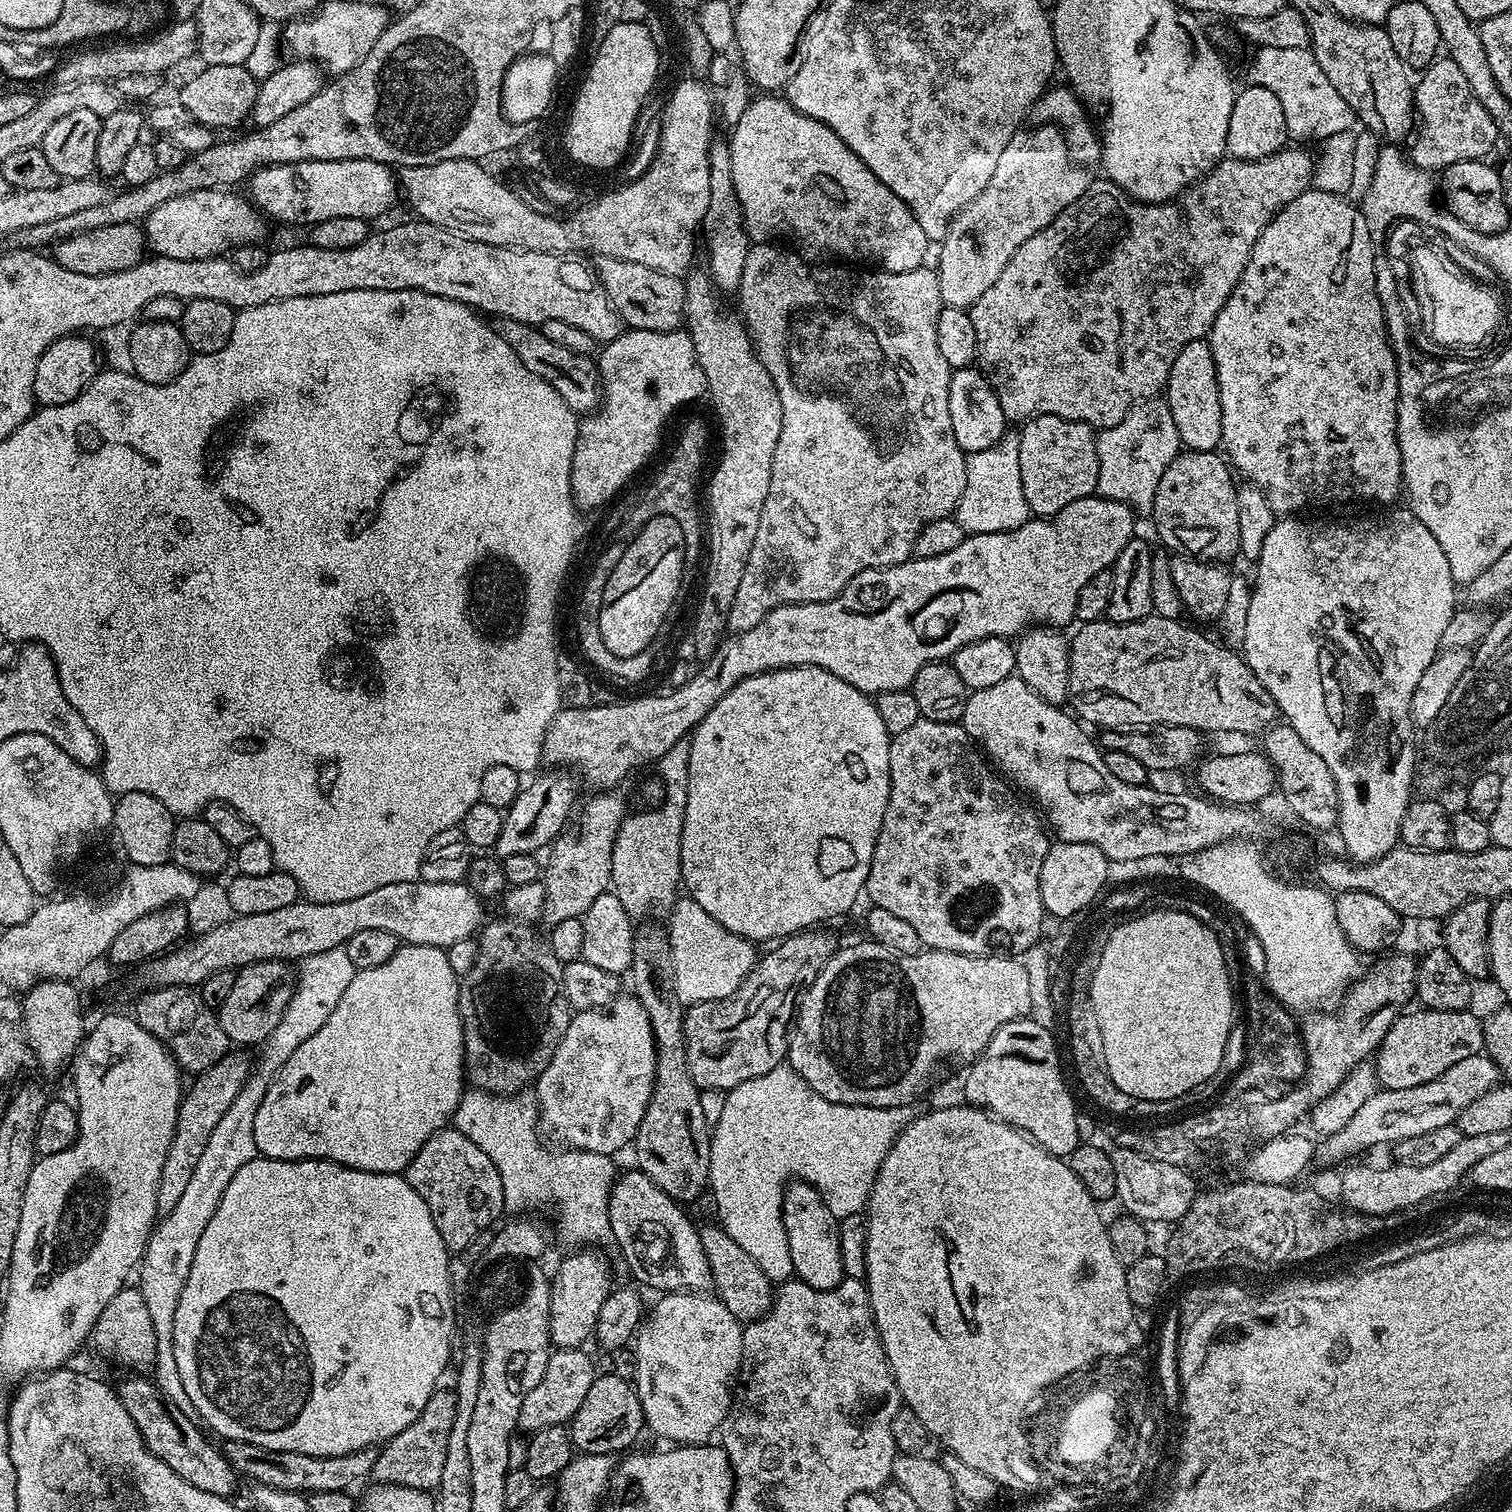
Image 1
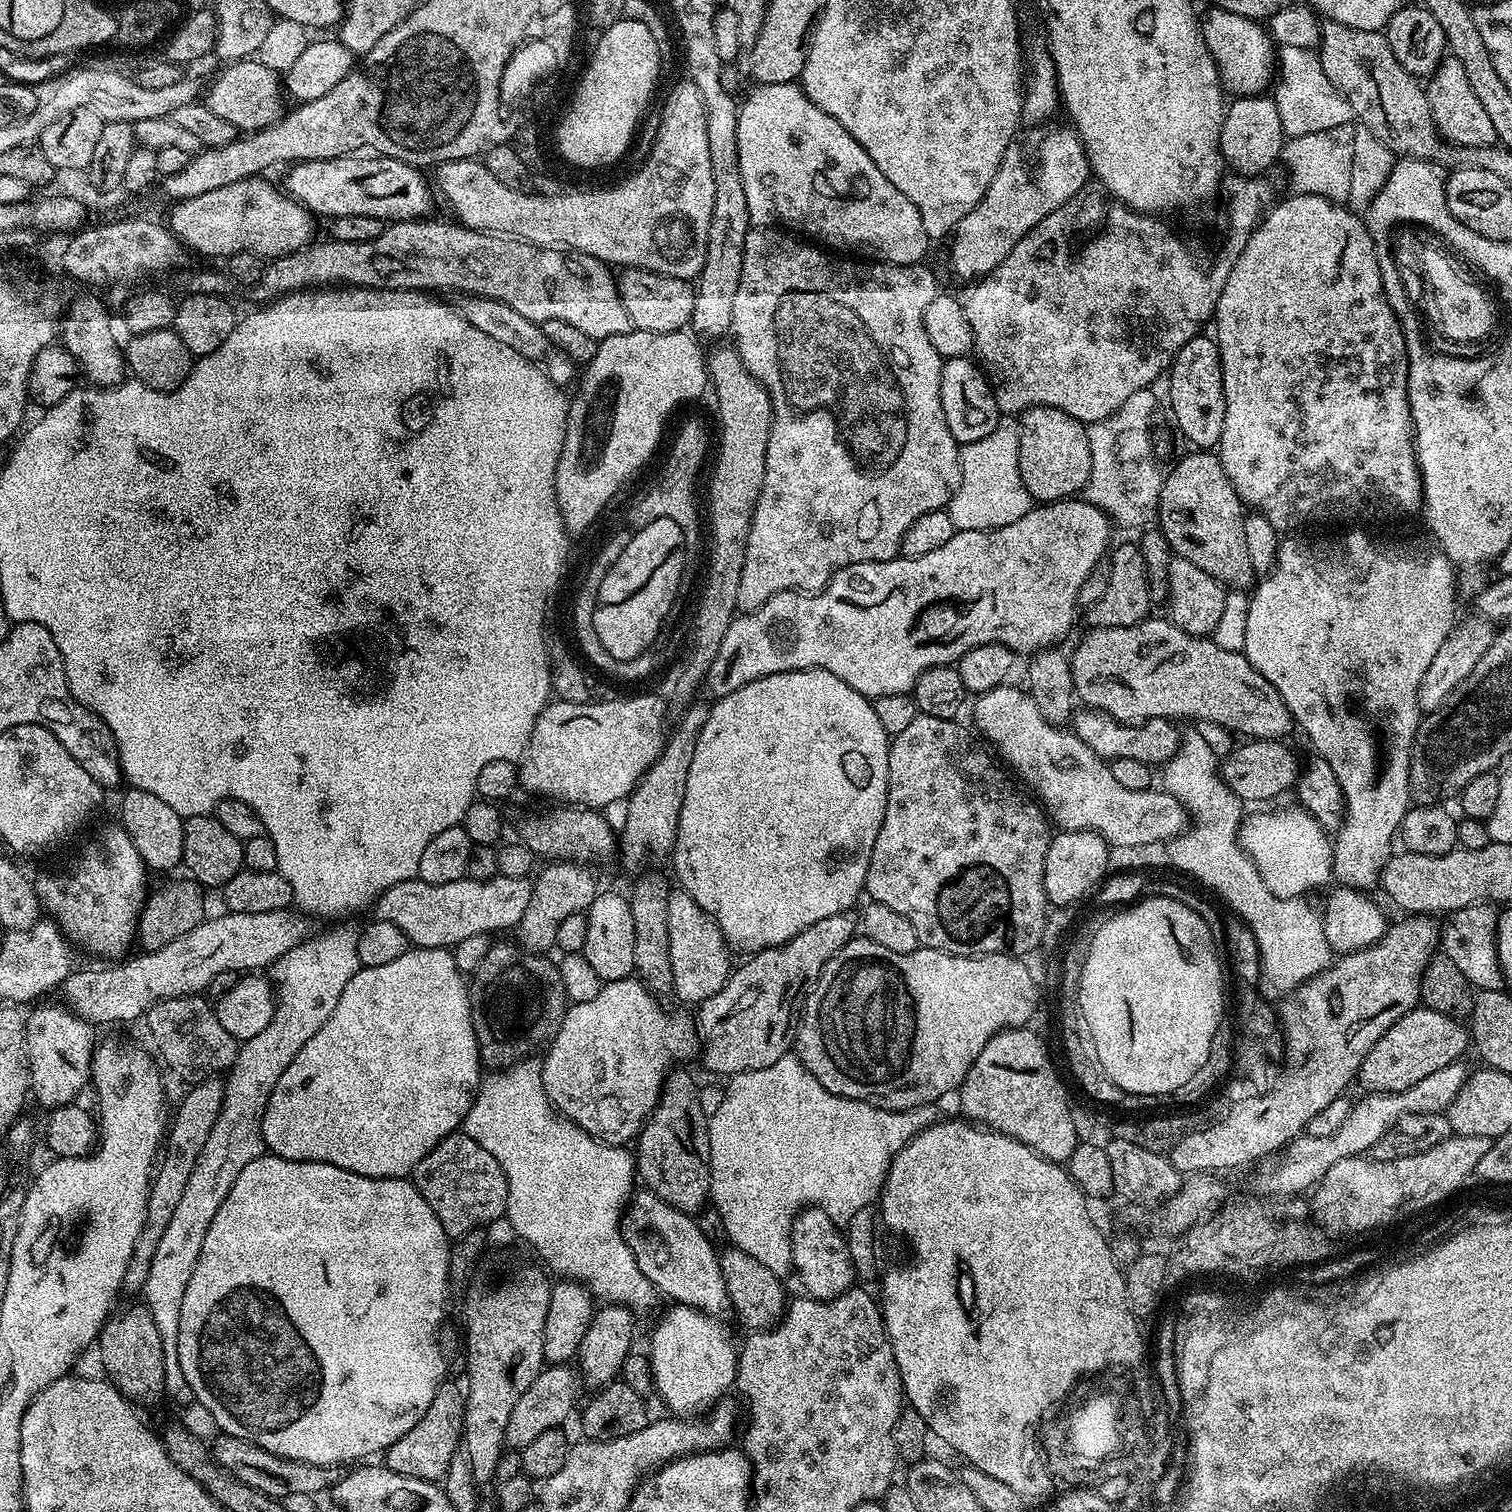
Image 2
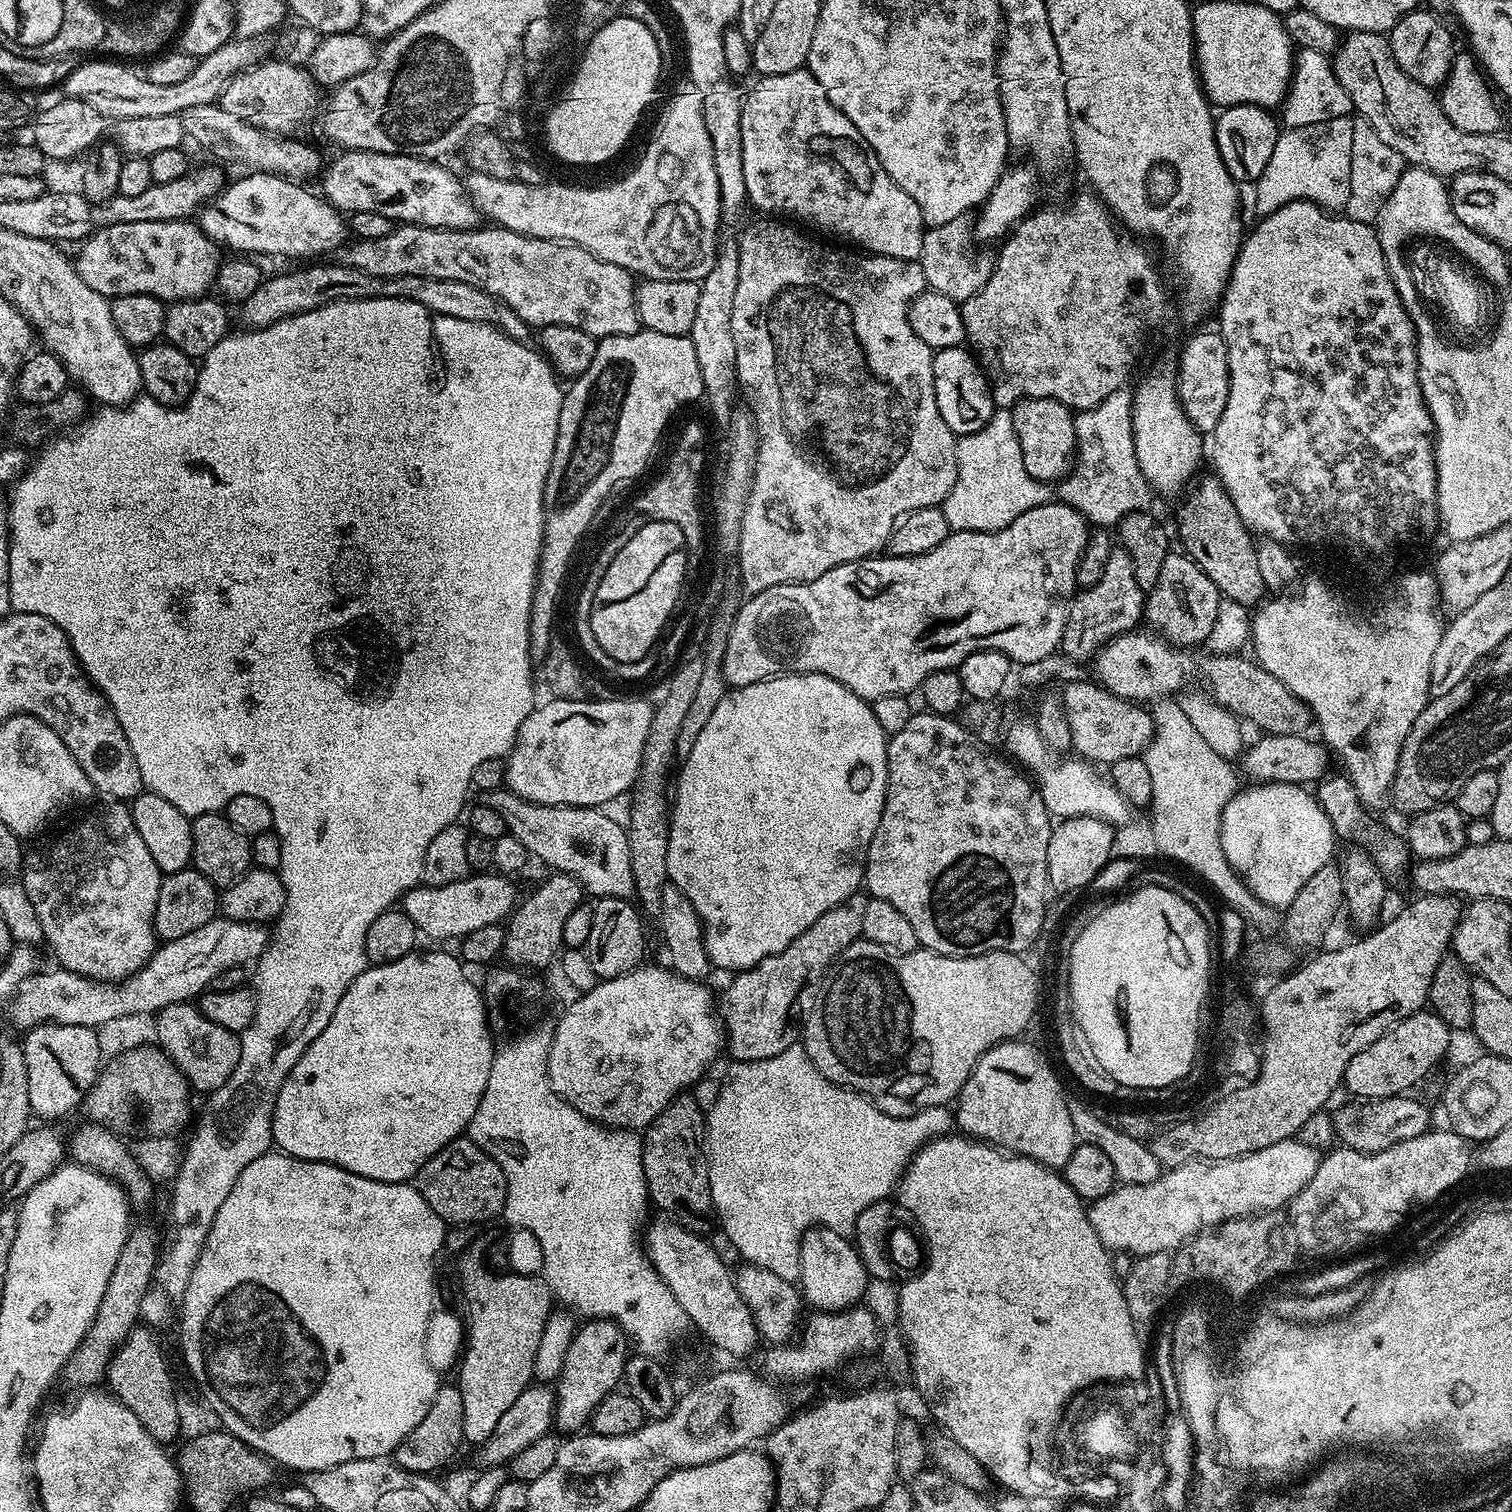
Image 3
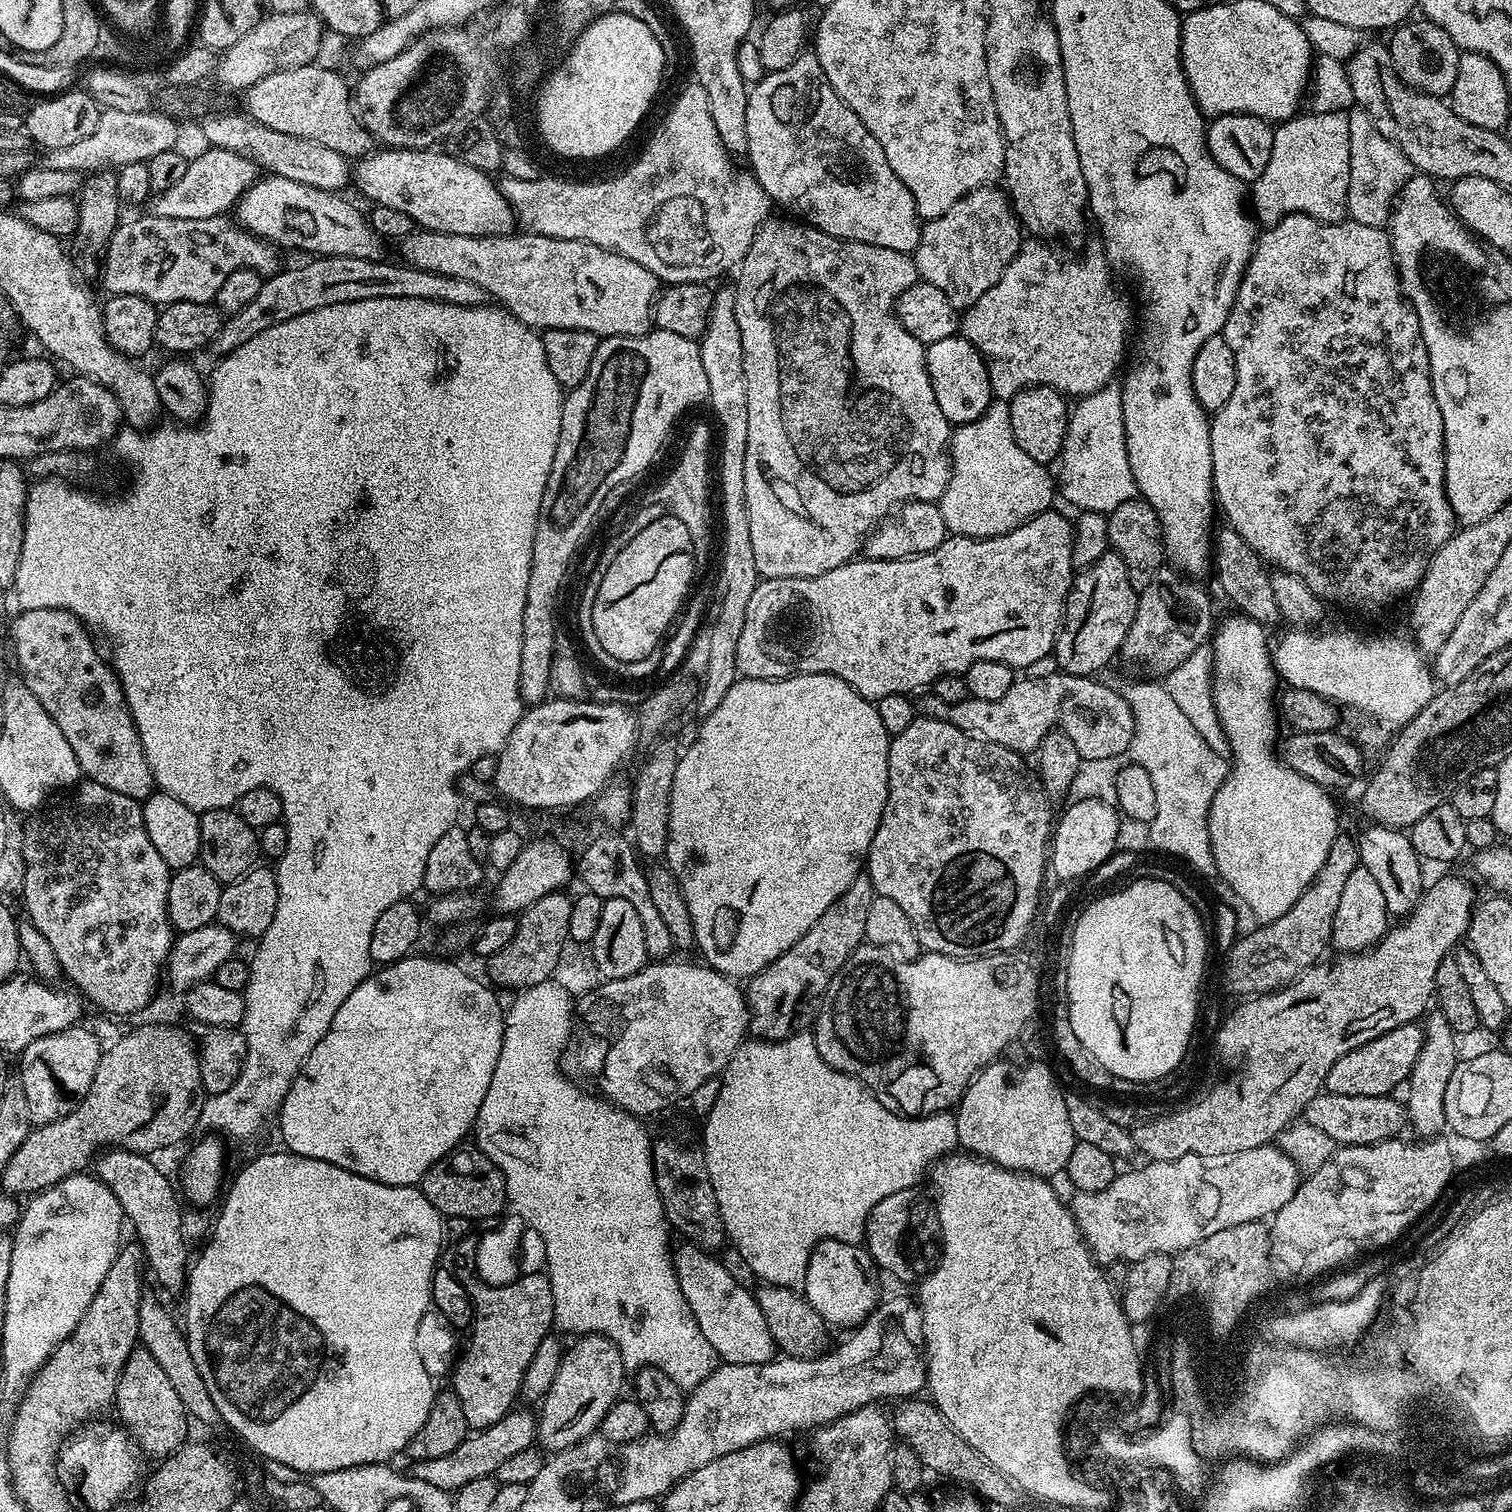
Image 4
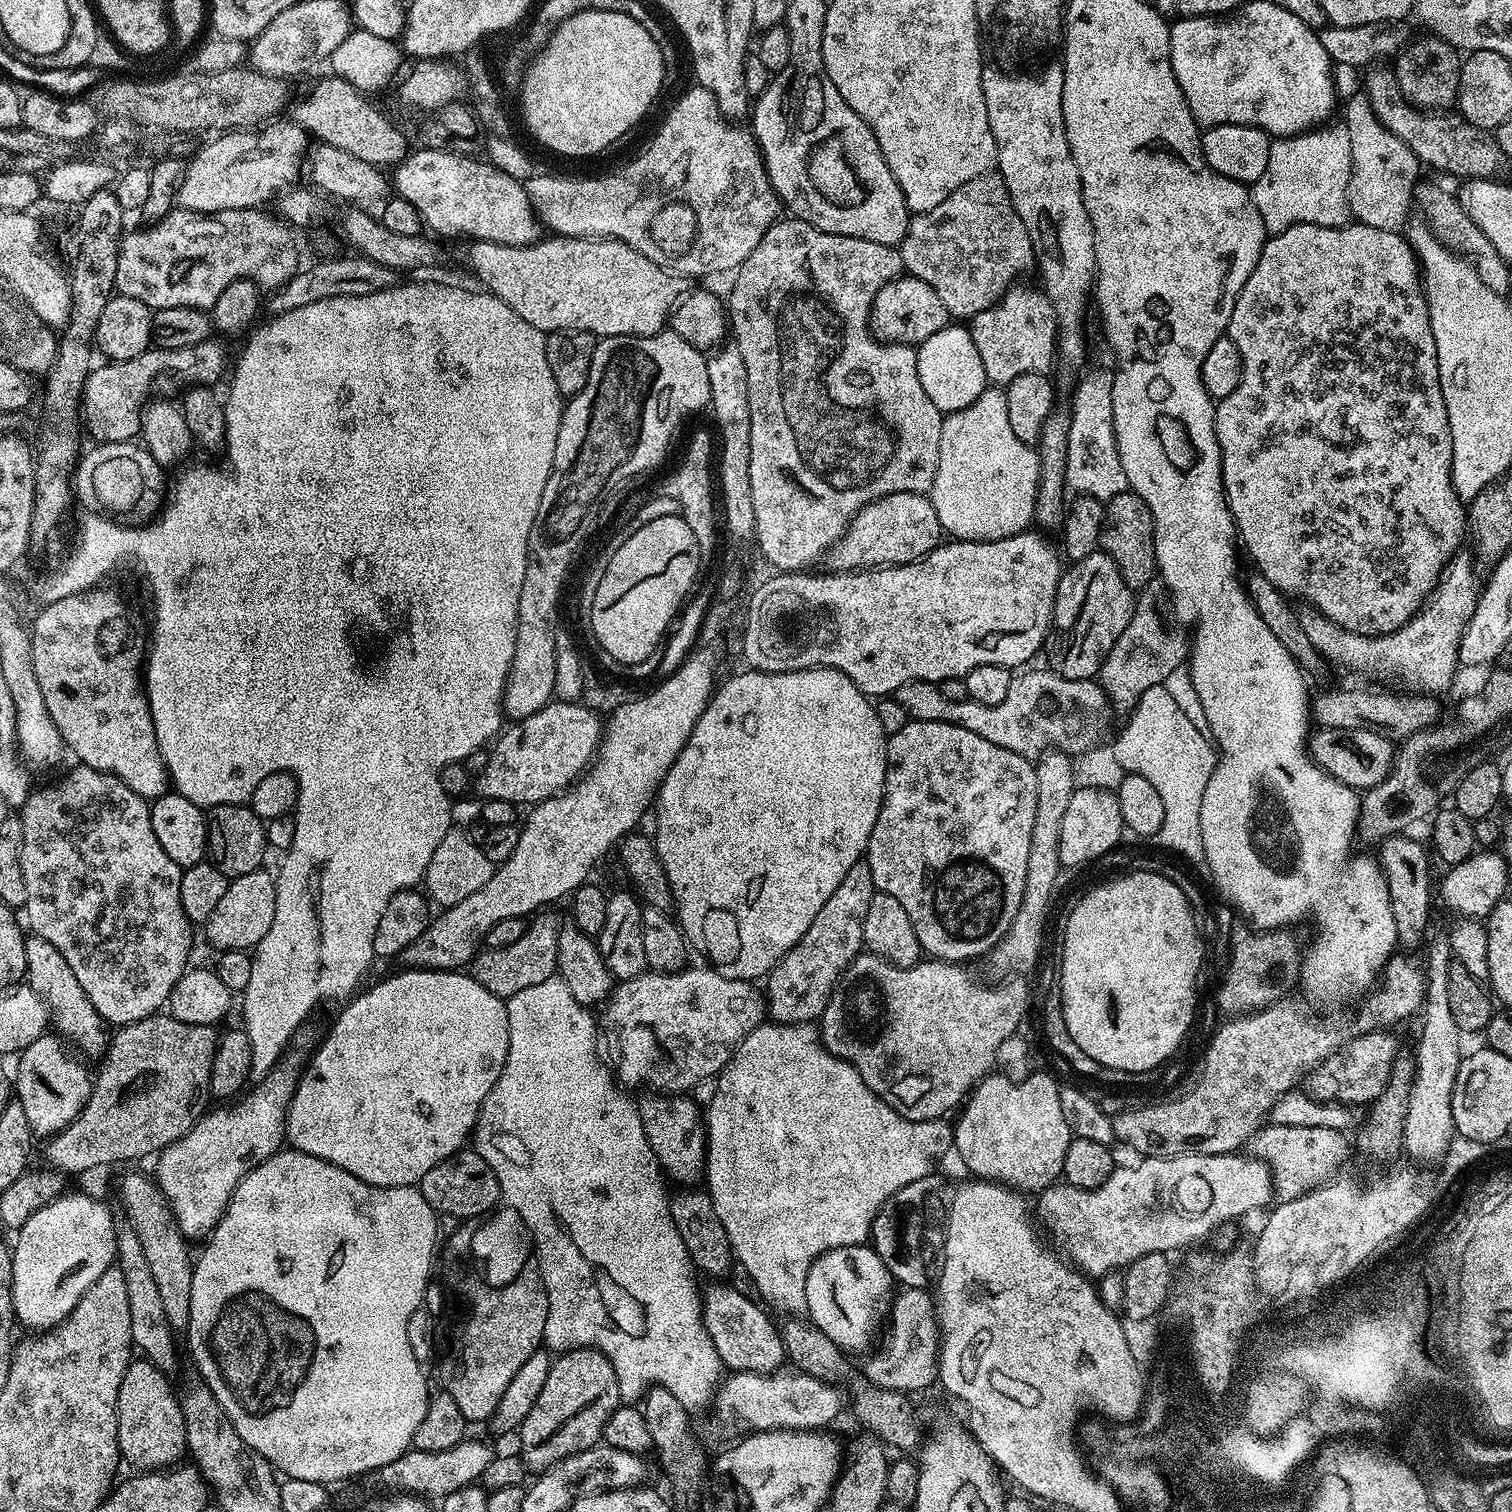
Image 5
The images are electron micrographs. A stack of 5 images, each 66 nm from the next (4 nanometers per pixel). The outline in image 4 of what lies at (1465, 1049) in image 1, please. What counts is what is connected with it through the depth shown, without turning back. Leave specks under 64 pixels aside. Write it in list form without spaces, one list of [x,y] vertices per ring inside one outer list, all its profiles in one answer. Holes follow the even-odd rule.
[[[1419,1023],[1403,1024],[1354,1050],[1342,1054],[1330,1068],[1326,1081],[1329,1092],[1342,1095],[1392,1096],[1395,1088],[1405,1083],[1424,1049],[1424,1030]]]

